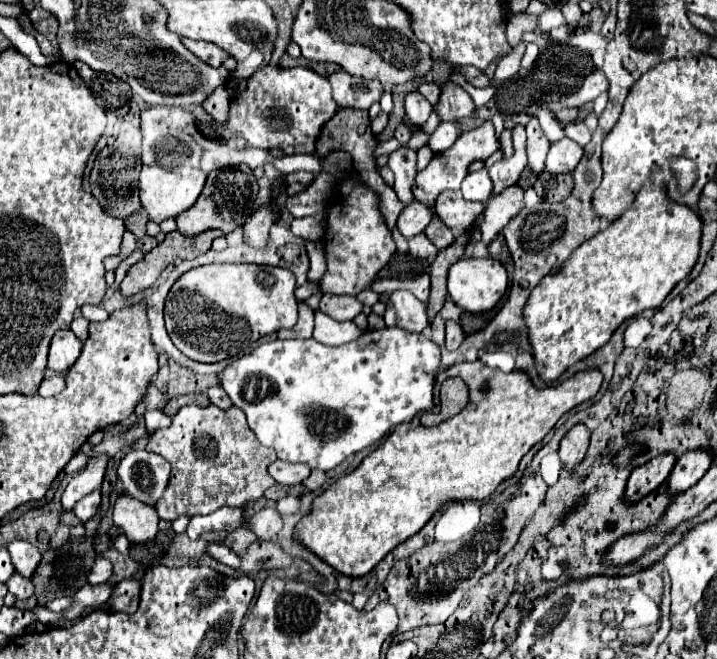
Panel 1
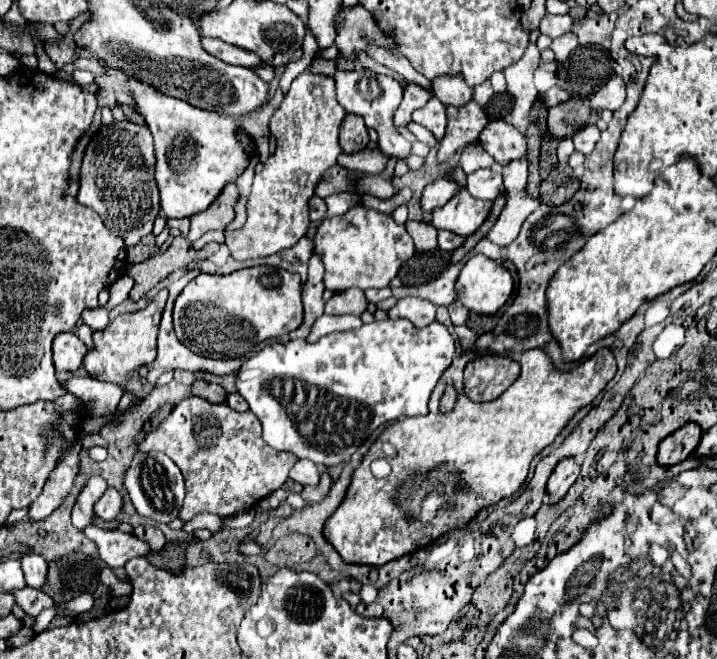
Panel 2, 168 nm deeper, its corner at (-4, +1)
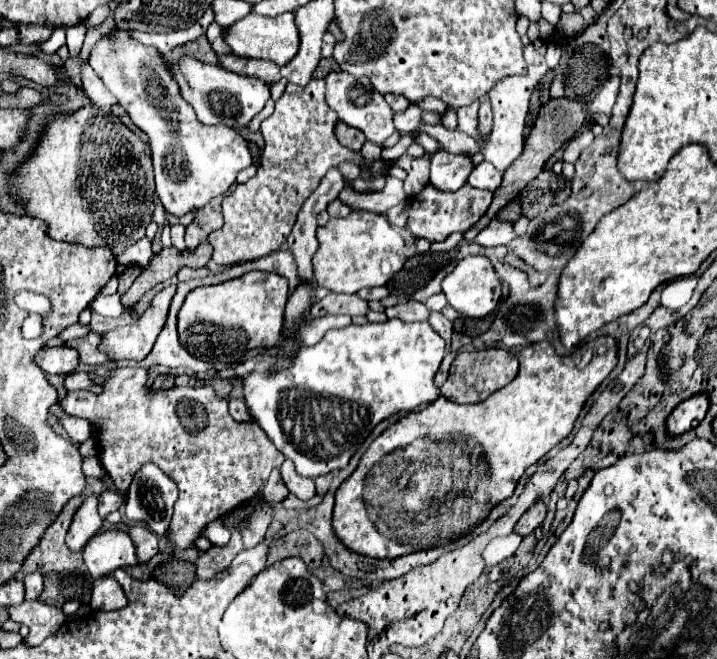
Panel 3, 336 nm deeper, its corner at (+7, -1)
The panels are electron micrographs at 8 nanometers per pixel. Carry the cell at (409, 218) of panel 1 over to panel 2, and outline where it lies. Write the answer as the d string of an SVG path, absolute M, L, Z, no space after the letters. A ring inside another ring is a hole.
M438 178L432 184L428 184L424 188L422 194L422 210L426 214L430 214L436 206L444 206L444 202L448 202L452 198L452 194L460 192L462 186L456 186L456 182L452 182L452 178Z

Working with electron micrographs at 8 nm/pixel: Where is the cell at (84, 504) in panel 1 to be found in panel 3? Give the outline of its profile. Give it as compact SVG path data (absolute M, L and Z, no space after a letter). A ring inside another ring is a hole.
M107 490L107 492L99 494L99 516L105 520L107 514L115 512L121 506L121 502L123 502L121 494L117 494L113 490Z

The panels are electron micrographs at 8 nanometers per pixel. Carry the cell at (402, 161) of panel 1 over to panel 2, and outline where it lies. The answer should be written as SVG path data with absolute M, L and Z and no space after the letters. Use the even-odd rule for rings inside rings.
M358 68L358 70L352 70L352 72L336 72L334 80L336 80L338 104L346 112L362 116L366 126L374 128L378 132L378 144L382 146L382 150L386 154L396 156L396 158L406 158L410 154L412 144L404 136L400 136L398 128L392 122L394 112L396 112L398 104L402 102L402 86L394 78L384 76L384 74L376 74L368 68Z

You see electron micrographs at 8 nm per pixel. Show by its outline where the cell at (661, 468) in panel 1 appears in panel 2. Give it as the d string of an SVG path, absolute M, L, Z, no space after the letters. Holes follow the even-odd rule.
M688 422L684 426L680 426L676 432L672 432L670 436L666 436L660 442L660 450L658 450L658 464L662 466L670 466L670 464L678 464L682 460L686 460L698 446L700 442L700 426L696 426L696 422Z

